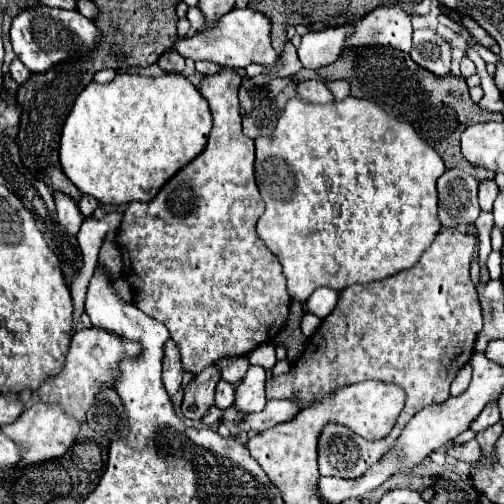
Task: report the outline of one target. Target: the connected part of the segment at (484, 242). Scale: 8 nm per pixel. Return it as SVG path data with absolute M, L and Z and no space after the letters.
M482 211L474 225L476 225L478 233L480 233L480 267L486 269L486 259L488 259L488 253L492 251L492 247L490 247L490 229L494 225L492 213L490 211Z

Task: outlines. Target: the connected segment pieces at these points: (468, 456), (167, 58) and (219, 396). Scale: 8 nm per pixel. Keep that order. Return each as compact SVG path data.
M476 439L464 443L464 445L456 445L456 443L450 443L448 445L448 455L454 457L454 459L460 459L460 461L466 461L466 463L474 463L480 459L480 445Z
M170 49L158 59L158 67L164 73L182 73L184 71L184 57L178 55L174 49Z
M224 379L218 381L216 385L216 407L220 409L226 409L226 407L232 407L234 403L234 387L230 383L226 383Z

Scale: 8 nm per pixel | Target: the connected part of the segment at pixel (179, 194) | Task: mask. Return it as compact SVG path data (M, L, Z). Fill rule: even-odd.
M222 67L218 73L202 77L198 91L208 101L210 111L212 111L212 119L214 119L214 127L212 127L212 133L208 137L206 149L194 161L190 161L182 171L178 171L174 175L174 179L170 179L152 201L148 201L148 203L130 203L126 213L124 213L124 221L118 229L118 245L120 245L122 261L124 261L124 277L128 279L132 289L136 287L134 305L138 309L142 309L146 315L158 319L160 323L164 323L168 327L172 339L180 347L184 371L190 371L190 373L200 373L202 369L210 367L214 361L218 361L222 357L248 355L258 345L270 343L278 335L278 331L286 325L288 309L290 309L290 295L286 291L286 279L280 271L280 261L274 257L274 253L256 235L256 221L264 213L264 201L262 201L262 197L258 193L258 187L256 187L256 181L254 181L254 141L242 133L242 117L240 117L240 103L238 103L240 83L242 83L242 77L236 73L236 69L230 69L230 67Z

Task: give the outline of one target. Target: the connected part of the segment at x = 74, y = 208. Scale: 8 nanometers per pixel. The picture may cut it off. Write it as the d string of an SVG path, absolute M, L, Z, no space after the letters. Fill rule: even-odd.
M52 193L52 195L54 195L60 225L64 227L64 231L76 235L84 221L84 215L78 209L78 203L72 197L66 197L66 193Z

